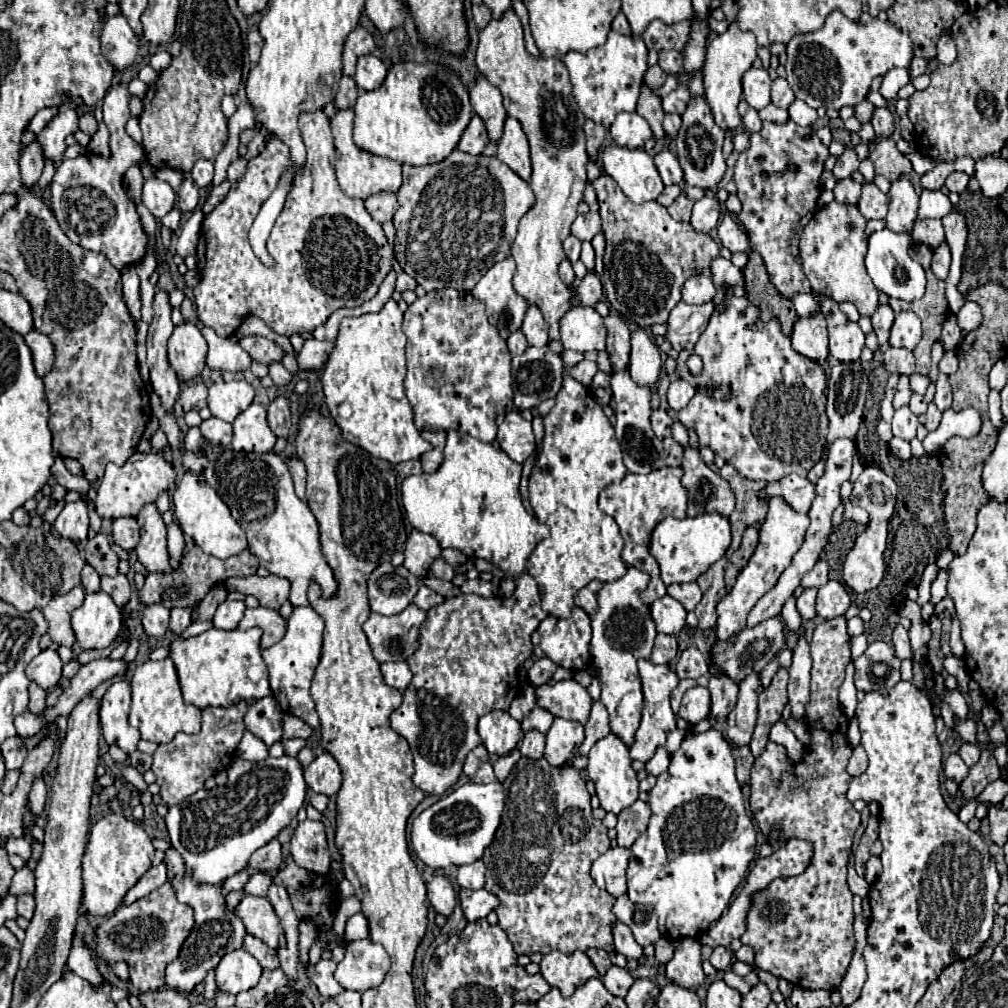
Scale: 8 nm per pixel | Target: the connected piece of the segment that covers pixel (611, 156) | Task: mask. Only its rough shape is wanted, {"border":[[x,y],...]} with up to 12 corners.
{"border":[[611,146],[603,170],[637,204],[663,192],[645,150]]}

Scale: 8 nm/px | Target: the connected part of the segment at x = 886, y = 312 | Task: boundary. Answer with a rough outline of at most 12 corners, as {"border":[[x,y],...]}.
{"border":[[879,306],[873,314],[873,332],[879,346],[889,344],[895,322],[891,306]]}

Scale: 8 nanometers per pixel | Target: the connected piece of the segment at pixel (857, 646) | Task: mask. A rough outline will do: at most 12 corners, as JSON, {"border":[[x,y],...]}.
{"border":[[865,634],[851,638],[851,656],[859,658],[867,648]]}

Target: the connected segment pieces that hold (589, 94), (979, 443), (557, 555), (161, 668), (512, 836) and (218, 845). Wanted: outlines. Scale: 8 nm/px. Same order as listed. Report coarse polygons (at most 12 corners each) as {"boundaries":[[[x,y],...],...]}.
{"boundaries":[[[615,30],[595,62],[567,52],[573,96],[593,122],[633,112],[647,72],[641,36]],[[981,432],[943,446],[943,508],[953,554],[965,554],[989,502],[981,470],[997,444]],[[569,374],[529,478],[551,530],[527,560],[569,618],[591,580],[625,574],[597,506],[627,470],[615,430]],[[171,658],[131,676],[129,724],[143,740],[197,734],[201,710],[183,702]],[[521,758],[485,848],[515,952],[613,952],[571,766]],[[237,758],[165,816],[195,882],[245,870],[305,806],[297,758]]]}

